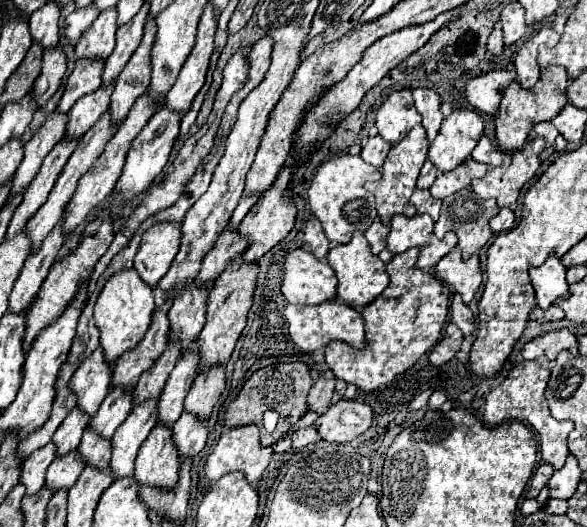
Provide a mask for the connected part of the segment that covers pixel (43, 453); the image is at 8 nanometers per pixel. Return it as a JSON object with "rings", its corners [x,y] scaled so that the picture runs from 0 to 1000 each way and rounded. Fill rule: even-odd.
{"rings":[[[83,839],[77,850],[66,850],[43,873],[36,892],[36,918],[43,918],[46,937],[60,937],[63,930],[73,926],[77,896],[90,877],[90,869],[94,869],[94,850],[90,839]]]}

